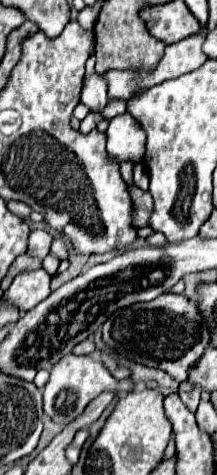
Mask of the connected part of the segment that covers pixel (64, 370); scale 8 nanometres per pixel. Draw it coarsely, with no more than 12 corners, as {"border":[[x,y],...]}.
{"border":[[66,354],[50,370],[44,412],[72,422],[104,390],[127,393],[88,354]]}

